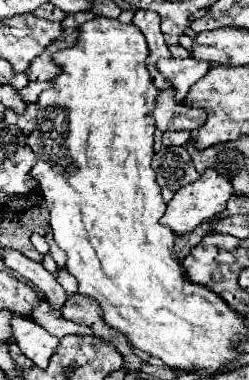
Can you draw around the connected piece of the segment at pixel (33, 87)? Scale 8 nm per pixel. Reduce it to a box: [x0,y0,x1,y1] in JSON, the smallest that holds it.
[18,82,50,104]

